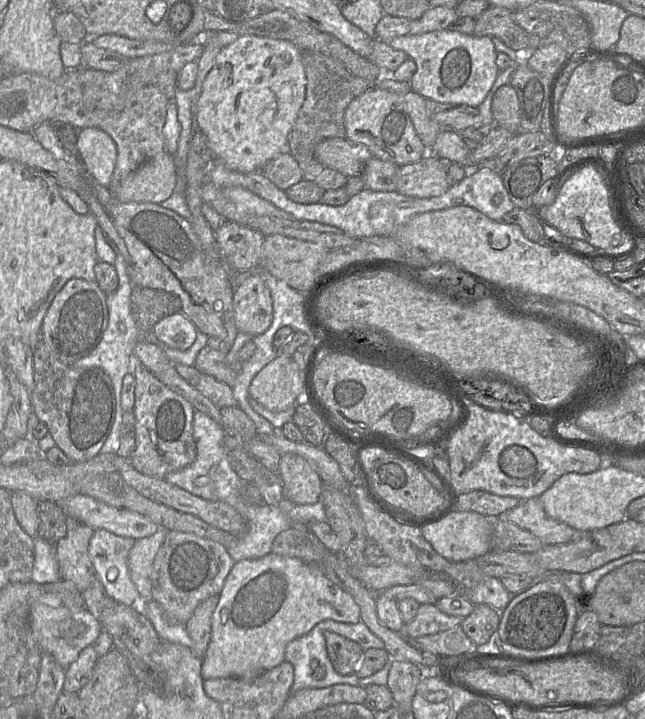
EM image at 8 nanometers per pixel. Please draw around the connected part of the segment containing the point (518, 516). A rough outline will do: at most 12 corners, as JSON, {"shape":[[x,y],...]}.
{"shape":[[539,497],[504,514],[544,545],[587,533],[549,517]]}

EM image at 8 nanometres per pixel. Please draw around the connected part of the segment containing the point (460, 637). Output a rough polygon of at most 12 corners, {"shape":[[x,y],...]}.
{"shape":[[461,625],[414,638],[437,656],[456,655],[476,646]]}

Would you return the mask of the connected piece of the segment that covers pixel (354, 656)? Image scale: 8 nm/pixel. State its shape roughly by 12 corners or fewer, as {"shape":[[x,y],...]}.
{"shape":[[323,635],[335,671],[354,674],[364,654],[355,641]]}

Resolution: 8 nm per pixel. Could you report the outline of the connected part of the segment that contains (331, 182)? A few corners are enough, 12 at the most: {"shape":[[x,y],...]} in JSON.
{"shape":[[301,51],[305,100],[287,151],[323,191],[348,177],[317,161],[314,146],[346,137],[345,109],[378,81]]}

